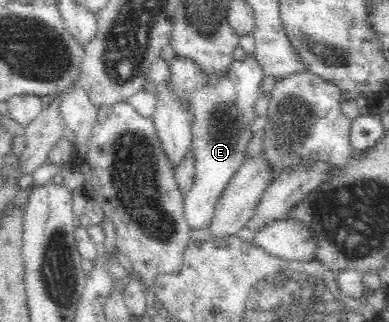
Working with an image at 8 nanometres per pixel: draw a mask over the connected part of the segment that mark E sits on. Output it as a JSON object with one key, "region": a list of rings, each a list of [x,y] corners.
{"region":[[[249,56],[243,61],[236,60],[232,68],[228,69],[228,74],[224,78],[220,78],[214,86],[205,86],[199,77],[196,65],[191,60],[182,57],[172,59],[172,73],[176,77],[174,84],[178,87],[178,91],[184,92],[184,95],[193,100],[194,111],[196,111],[196,126],[191,142],[194,153],[196,153],[196,172],[194,182],[188,187],[183,196],[183,213],[191,230],[204,230],[210,224],[215,202],[220,196],[224,185],[232,178],[236,168],[247,157],[246,143],[252,138],[249,126],[252,120],[256,118],[253,109],[259,98],[258,87],[264,74],[259,63]]]}

